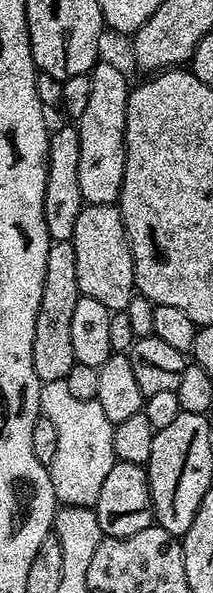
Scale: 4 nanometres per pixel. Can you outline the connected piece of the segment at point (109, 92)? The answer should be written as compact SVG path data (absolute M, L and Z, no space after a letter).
M105 59L97 60L90 74L90 100L86 111L78 119L81 149L78 151L78 191L82 191L85 205L116 205L120 200L120 188L124 178L124 128L130 84L116 65Z

